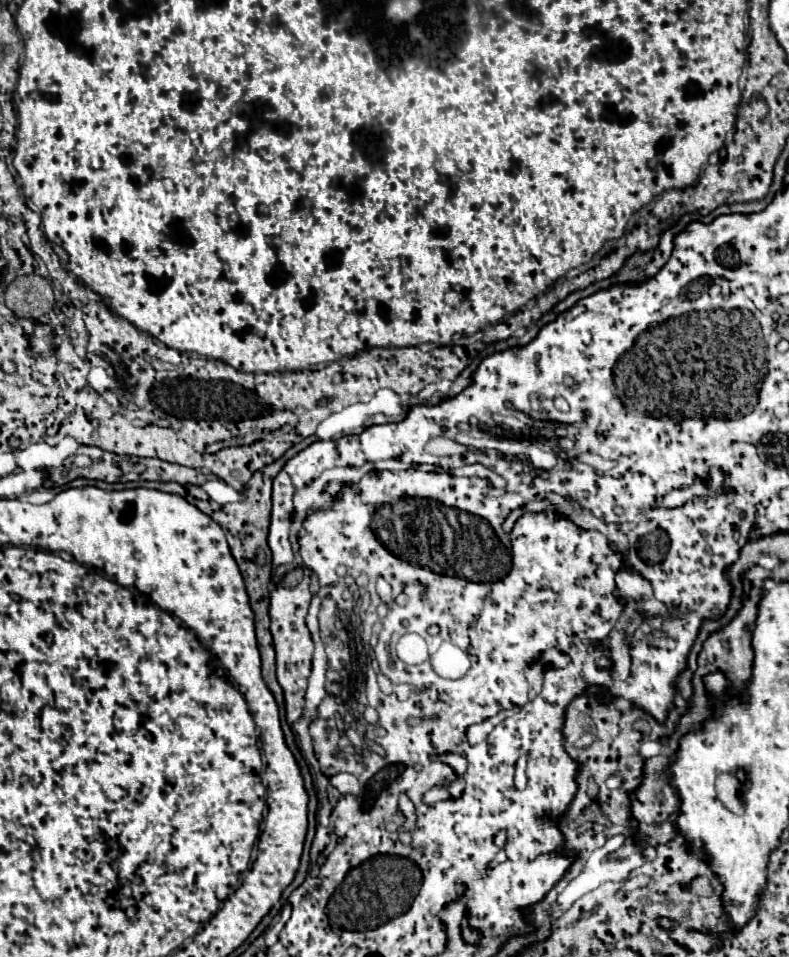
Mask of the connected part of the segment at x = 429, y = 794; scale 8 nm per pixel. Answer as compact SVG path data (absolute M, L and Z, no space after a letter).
M433 786L431 789L426 791L423 795L423 802L437 802L443 801L446 799L450 799L451 794L450 791L441 787L441 786Z

